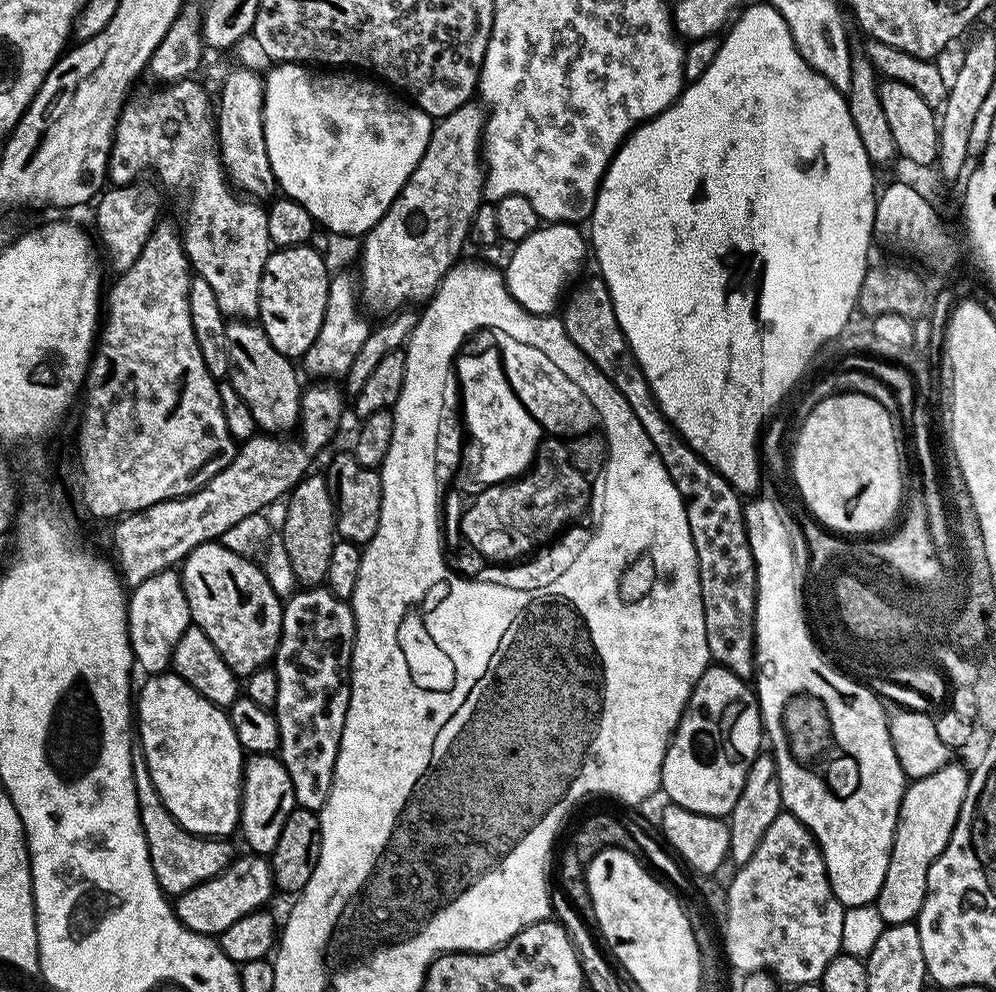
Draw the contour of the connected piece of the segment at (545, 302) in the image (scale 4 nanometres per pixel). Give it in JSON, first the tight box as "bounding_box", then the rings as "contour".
{"bounding_box":[504,224,588,316],"contour":[[[544,224],[513,247],[508,264],[504,266],[504,281],[511,296],[526,311],[544,316],[551,315],[559,307],[564,286],[588,255],[588,242],[580,230],[573,224]]]}

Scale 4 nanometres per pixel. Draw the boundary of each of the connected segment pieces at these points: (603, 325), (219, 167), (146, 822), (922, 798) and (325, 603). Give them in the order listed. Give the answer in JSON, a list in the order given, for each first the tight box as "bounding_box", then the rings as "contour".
[{"bounding_box":[562,274,756,681],"contour":[[[593,274],[589,280],[582,281],[572,293],[570,292],[562,304],[564,329],[570,342],[574,342],[574,346],[578,346],[582,354],[586,354],[591,367],[602,370],[602,374],[606,374],[606,378],[614,382],[618,394],[622,394],[622,398],[630,402],[634,418],[638,418],[642,430],[646,430],[654,450],[658,450],[658,458],[662,458],[662,466],[666,466],[666,474],[670,474],[670,482],[674,482],[678,494],[682,494],[684,499],[686,522],[690,522],[690,538],[694,538],[694,550],[698,558],[702,614],[706,618],[706,646],[710,650],[712,660],[730,670],[730,674],[738,674],[738,678],[751,681],[756,670],[756,567],[744,525],[741,493],[732,488],[730,482],[726,482],[726,478],[718,474],[718,470],[711,468],[662,414],[650,390],[650,382],[646,382],[646,374],[642,374],[642,366],[638,366],[626,342],[626,334],[622,334],[622,326],[618,326],[618,314],[614,314],[614,302],[610,298],[610,290],[603,276]]]},{"bounding_box":[108,78,274,321],"contour":[[[196,78],[178,80],[175,84],[161,87],[161,92],[154,93],[149,100],[132,98],[125,103],[112,138],[108,180],[116,186],[131,184],[143,168],[153,168],[157,176],[155,179],[165,189],[168,187],[172,192],[188,192],[182,239],[193,273],[206,278],[225,317],[255,321],[259,317],[259,287],[262,284],[263,270],[268,256],[274,251],[274,245],[270,242],[270,229],[266,226],[268,210],[263,203],[237,194],[229,184],[224,163],[220,160],[220,141],[216,139],[214,104],[213,101],[208,101],[208,92],[198,81]]]},{"bounding_box":[132,750,234,894],"contour":[[[136,750],[132,753],[132,773],[134,774],[134,790],[138,802],[138,814],[142,822],[144,837],[148,843],[148,853],[156,880],[168,894],[179,894],[214,878],[223,872],[234,859],[229,841],[224,838],[195,836],[186,831],[168,812],[162,802],[154,782],[150,778],[150,770],[146,766],[144,753]]]},{"bounding_box":[874,762,969,925],"contour":[[[953,762],[942,766],[942,770],[934,770],[934,774],[926,774],[926,778],[911,781],[905,787],[896,819],[890,862],[886,866],[886,878],[874,901],[885,925],[911,924],[920,915],[928,889],[930,866],[950,842],[950,834],[958,822],[958,814],[966,798],[969,775],[967,767],[964,769],[959,762]]]},{"bounding_box":[274,587,356,813],"contour":[[[327,587],[296,590],[283,601],[282,634],[274,667],[278,674],[275,713],[280,746],[278,755],[294,782],[297,805],[319,813],[330,798],[332,772],[340,749],[346,710],[352,697],[352,651],[356,619],[352,605],[339,600]]]}]

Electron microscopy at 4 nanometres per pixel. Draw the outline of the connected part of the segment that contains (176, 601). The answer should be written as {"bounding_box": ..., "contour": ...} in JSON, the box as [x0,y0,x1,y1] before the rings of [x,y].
{"bounding_box":[128,571,192,674],"contour":[[[179,571],[154,574],[131,589],[128,596],[128,641],[132,647],[135,667],[144,674],[167,672],[172,667],[174,646],[192,624],[190,606],[186,602]]]}

